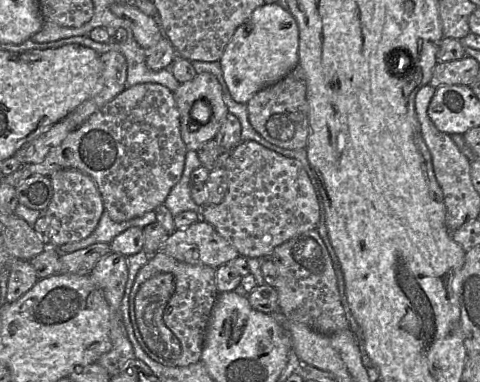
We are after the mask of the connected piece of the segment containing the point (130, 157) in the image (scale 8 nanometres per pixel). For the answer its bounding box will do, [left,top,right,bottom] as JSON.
[28,83,187,222]

